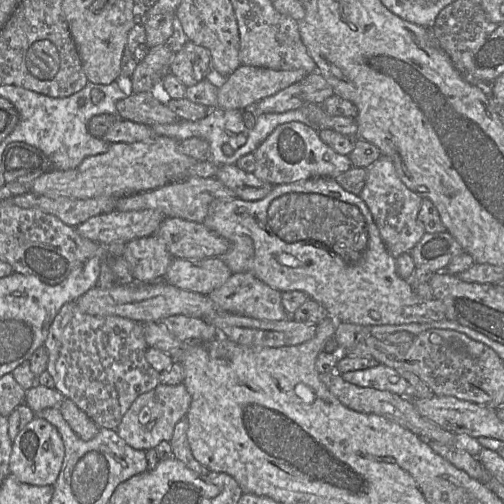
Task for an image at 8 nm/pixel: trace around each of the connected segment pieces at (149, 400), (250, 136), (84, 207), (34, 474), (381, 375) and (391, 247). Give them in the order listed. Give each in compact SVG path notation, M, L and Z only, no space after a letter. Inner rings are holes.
M159 384L134 400L124 414L116 433L134 449L155 449L160 442L171 440L175 425L186 417L190 404L191 396L184 384Z
M219 107L212 108L208 115L197 121L180 120L174 124L155 124L151 128L157 136L166 136L177 140L178 142L198 137L206 140L209 144L210 159L217 165L234 165L246 154L253 153L257 147L279 126L284 123L297 121L310 127L315 127L299 108L289 110L283 113L265 113L256 117L256 125L253 129L247 129L243 122L244 110L225 110ZM230 143L234 153L227 156L222 151L222 146Z
M32 192L9 198L11 204L24 209L37 209L56 216L66 225L77 227L90 217L114 210L119 199L100 196L73 199L63 196L50 197Z
M34 417L12 442L9 471L22 483L34 486L53 486L59 476L64 456L65 447L55 426L47 420Z
M384 364L340 375L344 381L359 387L370 387L392 392L398 396L414 397L413 387L396 370Z
M382 155L366 169L367 178L359 197L371 212L388 251L397 258L403 253L410 252L426 233L418 218L422 198L402 182L389 157Z

